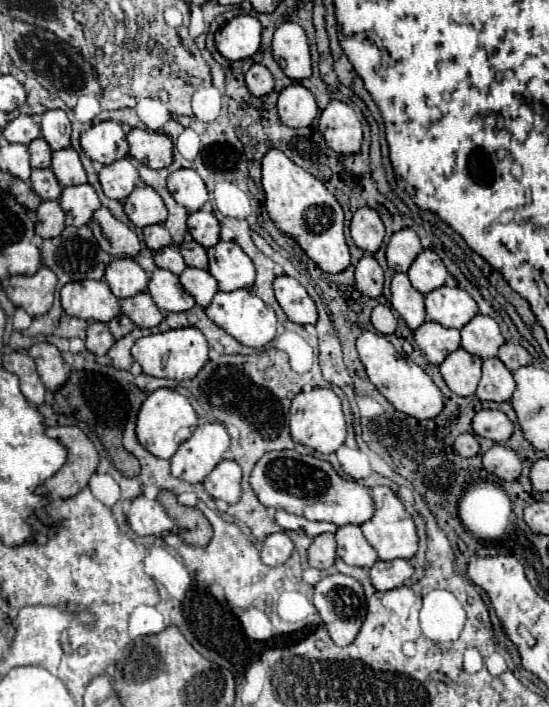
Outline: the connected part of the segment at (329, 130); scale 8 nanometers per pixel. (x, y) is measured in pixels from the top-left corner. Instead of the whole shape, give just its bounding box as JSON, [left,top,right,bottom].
[318,100,362,154]

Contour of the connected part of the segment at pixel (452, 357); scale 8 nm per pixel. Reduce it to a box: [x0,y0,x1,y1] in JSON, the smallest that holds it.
[438,348,482,396]

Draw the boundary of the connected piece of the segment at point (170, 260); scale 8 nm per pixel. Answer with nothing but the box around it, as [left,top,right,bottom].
[154,244,186,276]

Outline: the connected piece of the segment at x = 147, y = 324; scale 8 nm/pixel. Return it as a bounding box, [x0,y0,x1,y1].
[120,292,164,328]

